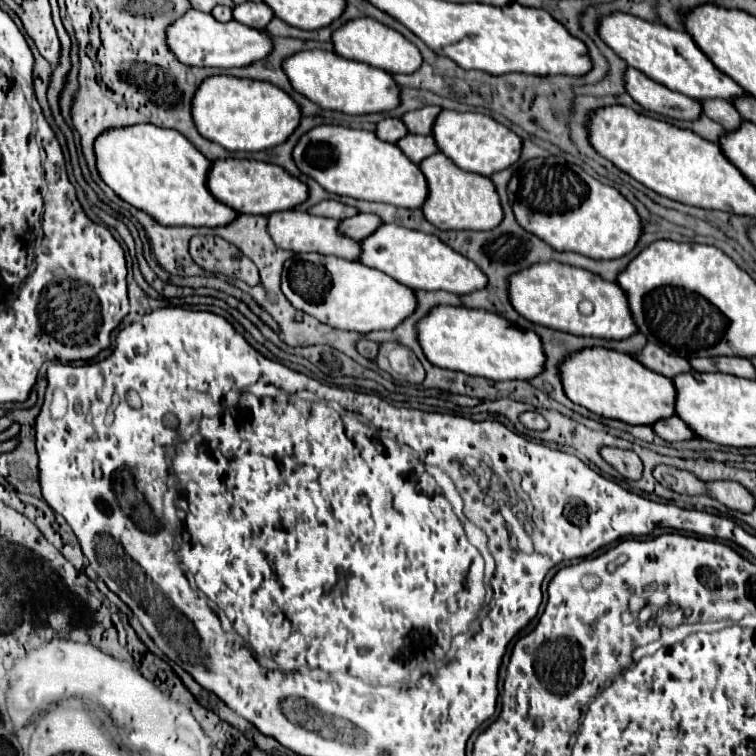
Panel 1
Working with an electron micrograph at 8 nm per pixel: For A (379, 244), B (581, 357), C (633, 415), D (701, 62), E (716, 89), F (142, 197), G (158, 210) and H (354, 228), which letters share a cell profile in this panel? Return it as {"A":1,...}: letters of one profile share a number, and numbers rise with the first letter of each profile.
{"A":1,"B":2,"C":2,"D":3,"E":3,"F":4,"G":4,"H":5}

